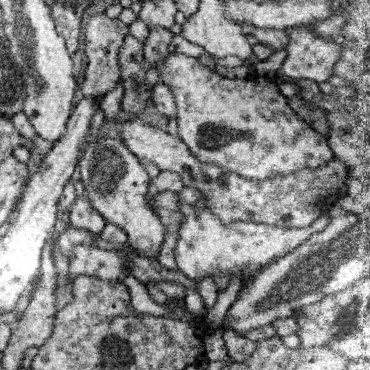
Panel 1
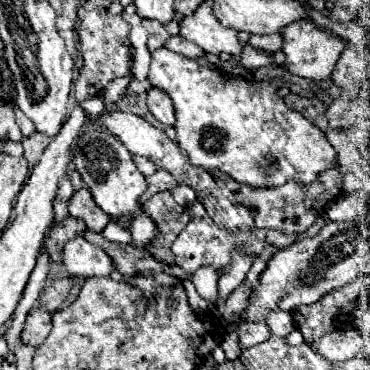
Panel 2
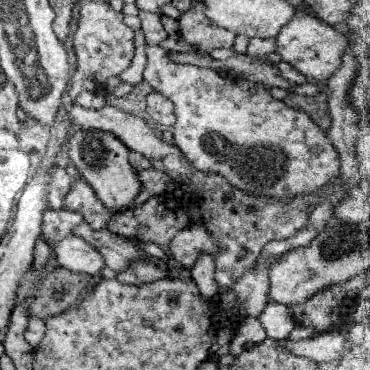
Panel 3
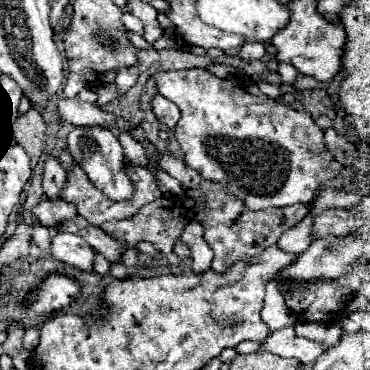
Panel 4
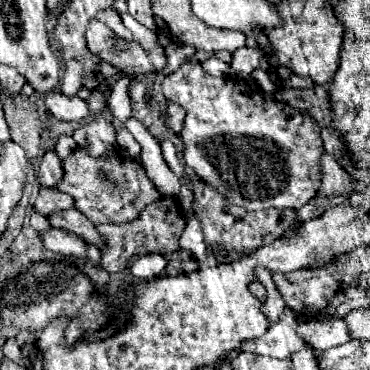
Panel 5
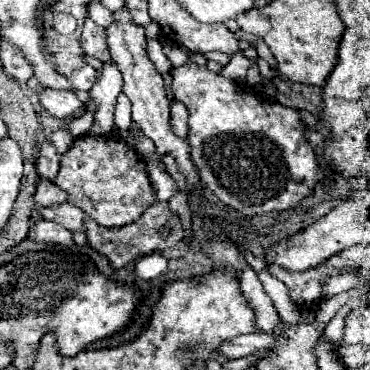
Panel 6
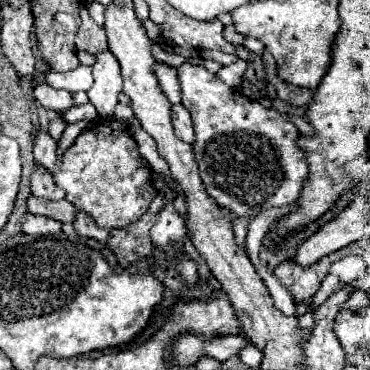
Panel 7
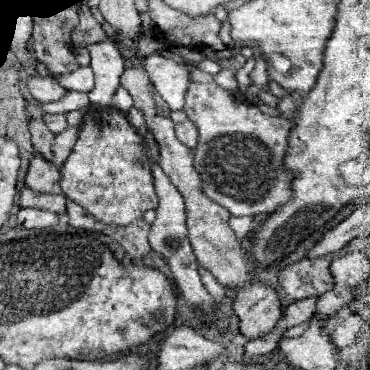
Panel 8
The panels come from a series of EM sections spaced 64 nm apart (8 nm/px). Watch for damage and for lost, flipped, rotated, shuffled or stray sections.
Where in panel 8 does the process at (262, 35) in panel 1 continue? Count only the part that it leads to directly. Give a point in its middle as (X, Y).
(226, 79)

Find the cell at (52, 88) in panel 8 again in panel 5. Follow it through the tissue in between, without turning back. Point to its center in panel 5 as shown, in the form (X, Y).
(67, 109)

